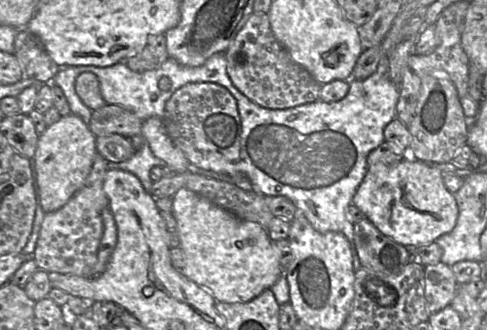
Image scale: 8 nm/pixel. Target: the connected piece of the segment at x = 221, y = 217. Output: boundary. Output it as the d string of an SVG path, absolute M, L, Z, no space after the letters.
M180 188L172 201L185 256L182 274L210 292L216 302L249 302L284 273L279 251L260 224L239 218L187 188Z

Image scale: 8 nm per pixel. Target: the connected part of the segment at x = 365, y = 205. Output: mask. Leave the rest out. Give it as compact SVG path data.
M406 157L391 165L376 163L369 166L351 204L360 209L381 233L409 249L428 245L441 235L451 232L459 213L455 196L446 188L441 170L434 163L426 163L412 157Z

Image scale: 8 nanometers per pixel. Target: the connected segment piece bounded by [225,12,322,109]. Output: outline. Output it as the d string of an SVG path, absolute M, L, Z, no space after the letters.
M253 13L225 52L227 74L234 86L259 106L287 109L319 100L321 84L298 65L278 42L268 13Z

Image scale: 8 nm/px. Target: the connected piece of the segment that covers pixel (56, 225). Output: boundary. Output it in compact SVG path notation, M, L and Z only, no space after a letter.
M96 153L91 171L82 188L59 210L46 213L41 224L33 259L39 269L48 273L92 278L103 236L102 211L109 206L103 189L109 162Z

